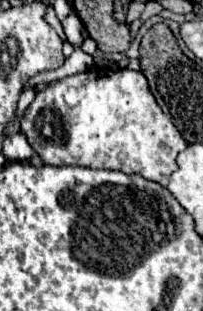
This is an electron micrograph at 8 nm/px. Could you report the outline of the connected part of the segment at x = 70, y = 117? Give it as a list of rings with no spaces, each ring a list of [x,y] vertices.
[[[88,69],[50,83],[36,93],[20,119],[20,127],[46,165],[114,169],[126,175],[142,175],[162,187],[178,169],[176,155],[186,149],[186,141],[156,103],[146,77],[132,69]]]

